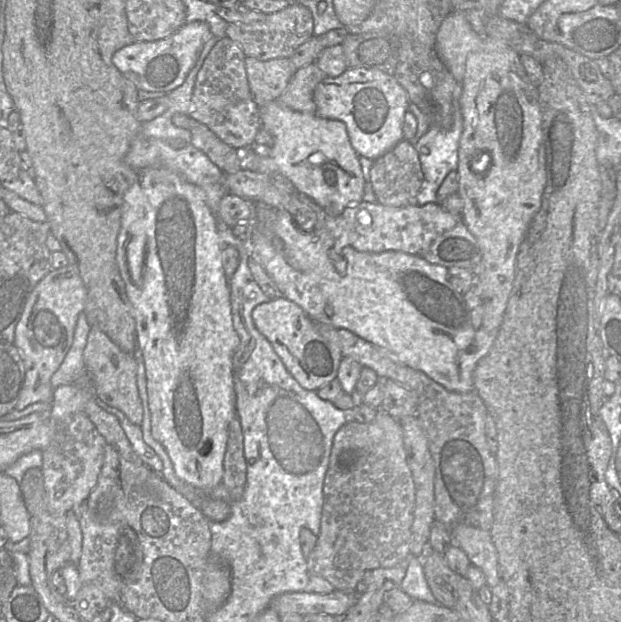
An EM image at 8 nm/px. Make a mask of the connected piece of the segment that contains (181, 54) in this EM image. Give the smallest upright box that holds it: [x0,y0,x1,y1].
[112,22,212,93]

